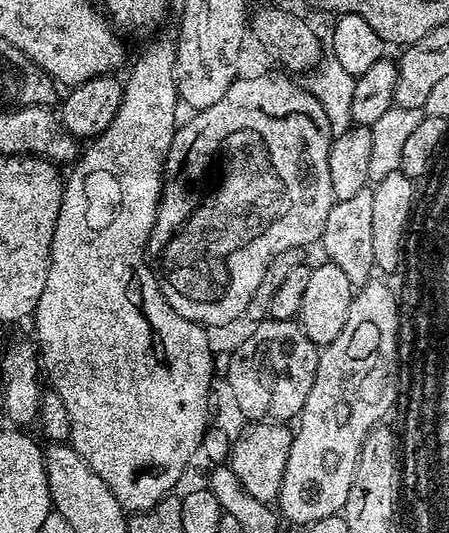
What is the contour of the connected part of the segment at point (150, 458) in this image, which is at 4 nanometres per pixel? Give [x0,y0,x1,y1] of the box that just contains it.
[34,35,214,513]

